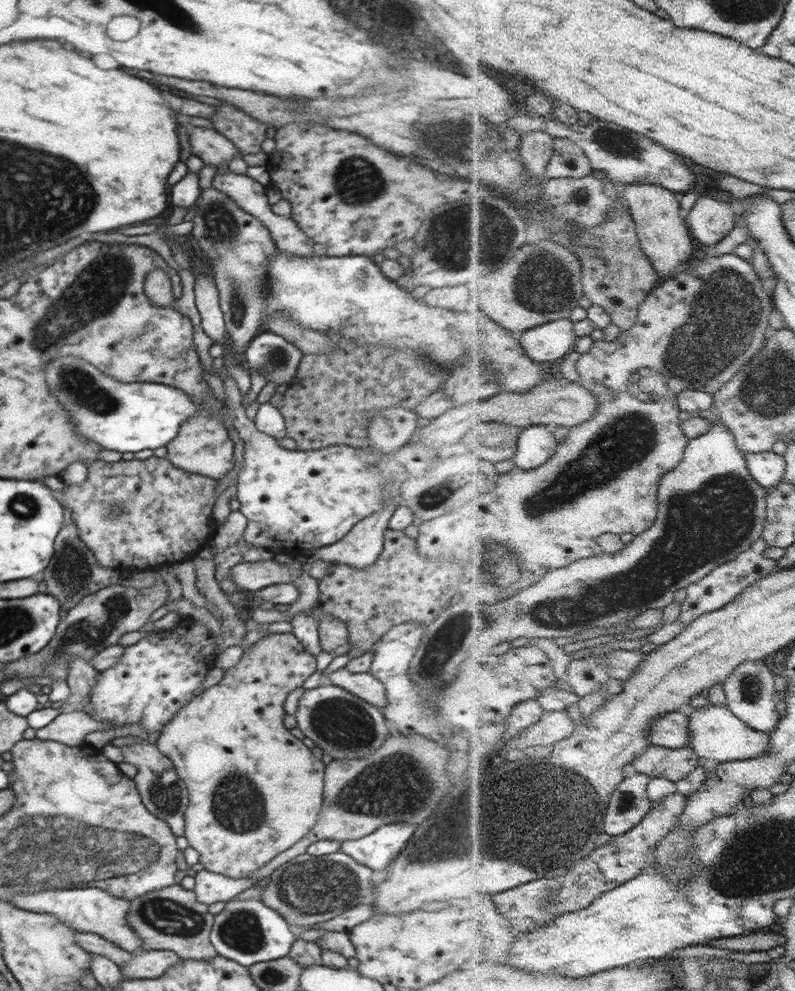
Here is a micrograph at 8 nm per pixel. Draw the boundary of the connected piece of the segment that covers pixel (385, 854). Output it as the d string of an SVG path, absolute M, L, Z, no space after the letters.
M411 822L384 824L362 838L342 841L340 851L372 870L388 869L412 838L414 825Z

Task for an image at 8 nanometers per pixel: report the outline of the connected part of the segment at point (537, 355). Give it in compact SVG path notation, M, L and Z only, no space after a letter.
M569 319L548 322L520 335L528 354L539 363L564 359L576 348L578 339L575 322Z

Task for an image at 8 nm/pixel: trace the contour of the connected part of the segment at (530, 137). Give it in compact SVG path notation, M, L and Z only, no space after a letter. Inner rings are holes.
M535 130L523 137L522 154L534 177L547 179L547 170L555 153L556 139L549 132Z

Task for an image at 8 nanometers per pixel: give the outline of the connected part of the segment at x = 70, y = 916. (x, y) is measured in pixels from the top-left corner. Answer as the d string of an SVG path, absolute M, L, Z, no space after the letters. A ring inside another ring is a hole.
M74 887L72 890L55 888L54 890L32 891L31 893L14 893L8 901L22 910L48 913L51 916L58 917L62 922L77 931L99 934L107 941L114 942L122 950L131 953L140 950L141 940L126 920L130 901L108 894L105 890L96 887Z

